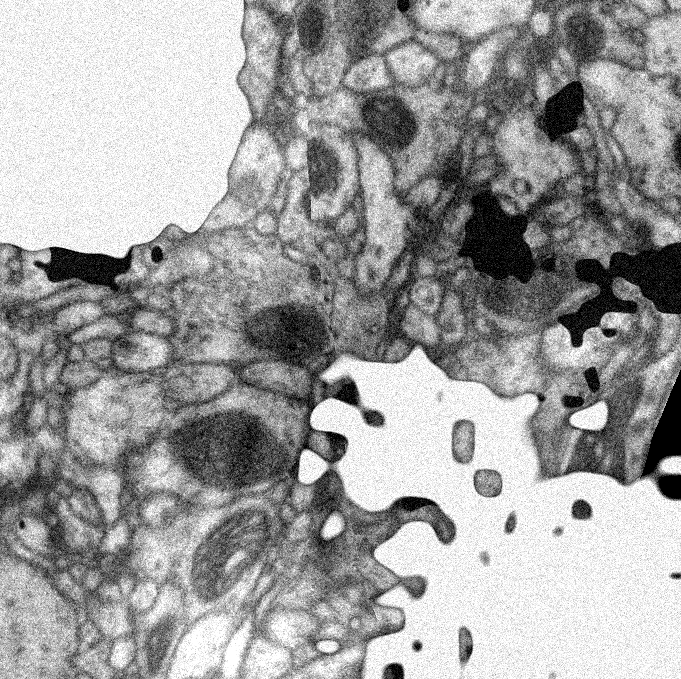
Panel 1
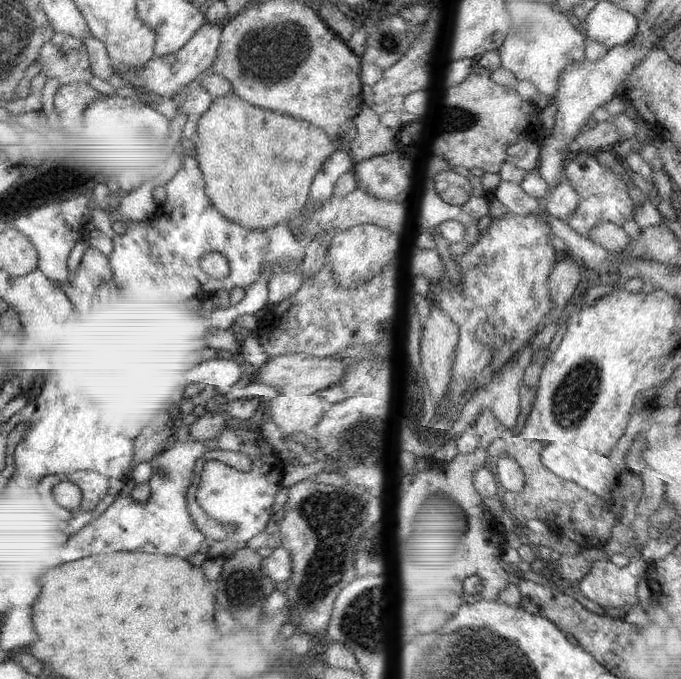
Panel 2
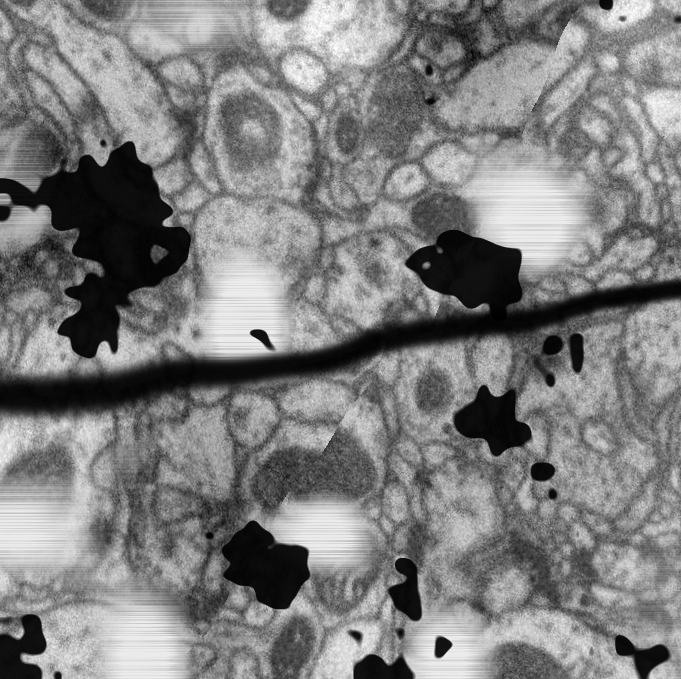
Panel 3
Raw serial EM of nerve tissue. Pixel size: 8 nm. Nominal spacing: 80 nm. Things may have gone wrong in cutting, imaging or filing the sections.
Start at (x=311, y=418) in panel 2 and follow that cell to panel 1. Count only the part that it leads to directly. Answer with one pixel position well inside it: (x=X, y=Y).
(x=198, y=383)

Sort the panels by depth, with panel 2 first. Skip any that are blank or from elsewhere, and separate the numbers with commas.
2, 3, 1

